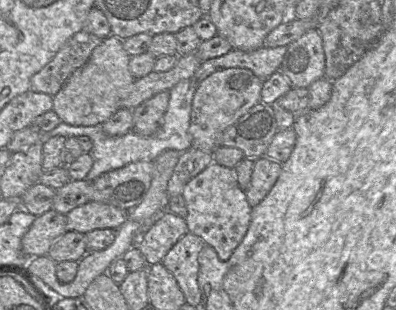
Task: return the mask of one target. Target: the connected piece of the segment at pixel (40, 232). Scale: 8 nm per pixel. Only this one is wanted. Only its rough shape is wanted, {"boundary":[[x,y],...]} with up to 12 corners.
{"boundary":[[66,215],[36,216],[22,238],[29,258],[47,256],[67,231]]}

